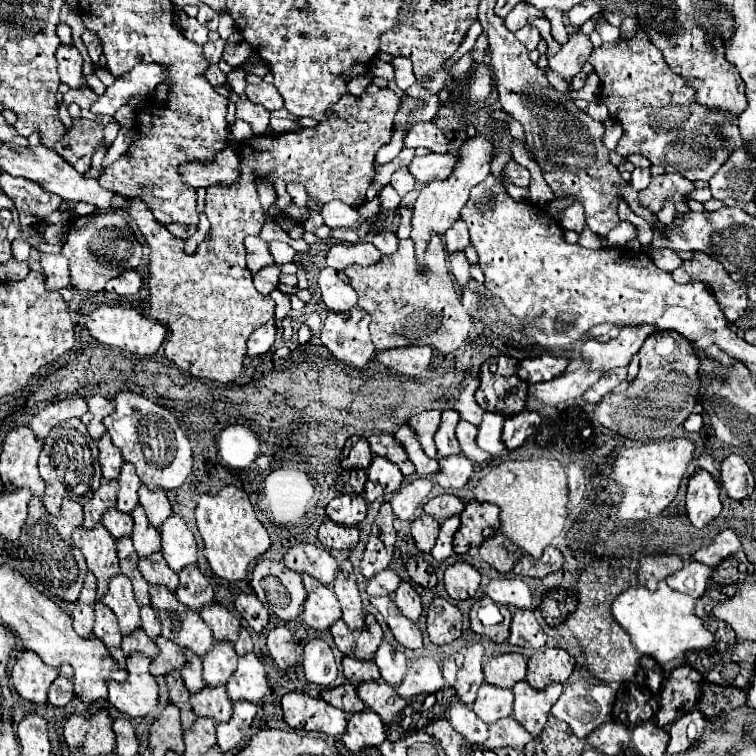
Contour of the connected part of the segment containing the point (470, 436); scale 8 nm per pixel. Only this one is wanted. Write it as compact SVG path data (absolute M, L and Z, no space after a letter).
M460 419L458 421L458 427L456 427L456 439L460 441L460 447L462 447L462 453L476 461L476 463L484 463L484 461L490 461L490 453L484 453L478 445L476 445L476 425Z

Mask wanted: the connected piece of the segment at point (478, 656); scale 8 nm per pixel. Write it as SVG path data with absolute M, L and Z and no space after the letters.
M480 641L470 643L456 651L454 655L446 657L442 661L442 673L446 679L446 685L452 687L462 703L474 703L476 691L484 683L482 677L482 657L484 647Z

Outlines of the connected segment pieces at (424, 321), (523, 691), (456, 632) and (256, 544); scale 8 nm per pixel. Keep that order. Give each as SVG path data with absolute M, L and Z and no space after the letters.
M432 233L428 241L428 249L424 253L426 269L418 269L416 265L416 251L412 239L402 239L398 243L398 251L392 255L384 255L380 263L368 267L348 267L346 275L350 277L350 285L358 293L358 305L366 309L372 317L370 333L376 341L378 349L392 349L392 347L408 347L408 345L430 345L438 349L438 331L436 331L436 303L442 303L442 315L438 323L446 323L446 333L454 339L454 325L456 313L460 311L460 295L452 281L448 263L446 263L446 249L440 235Z
M518 681L514 687L514 717L524 725L524 729L538 737L546 725L552 705L562 693L560 683L552 683L546 689L534 689L528 681Z
M442 597L432 599L428 609L428 635L434 645L446 645L458 639L462 635L460 609Z
M226 485L216 495L204 493L196 505L198 531L204 539L204 557L212 571L228 581L240 581L248 573L248 565L270 547L266 527L258 521L244 489Z

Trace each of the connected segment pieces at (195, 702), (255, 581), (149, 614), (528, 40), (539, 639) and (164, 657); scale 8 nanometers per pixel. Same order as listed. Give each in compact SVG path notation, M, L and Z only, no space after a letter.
M206 685L200 693L190 695L190 705L196 715L212 717L216 723L232 717L232 701L228 701L224 685L220 685L220 689L208 689Z
M260 559L252 571L250 585L266 609L278 619L292 621L302 613L306 599L302 577L282 561Z
M148 605L142 607L140 609L140 617L142 617L142 629L148 633L150 639L156 639L160 635L160 621L158 621L154 609L148 607Z
M524 25L522 29L518 29L516 33L516 39L528 49L528 51L534 51L536 47L538 47L538 43L540 43L540 31L534 27L534 25Z
M532 609L514 611L508 643L520 645L520 647L530 647L530 649L540 649L546 643L546 633L542 631Z
M162 635L156 639L156 645L158 645L160 653L158 653L156 659L152 659L152 665L150 665L150 673L152 675L166 675L172 669L182 669L186 657L184 657L180 645L168 641Z

